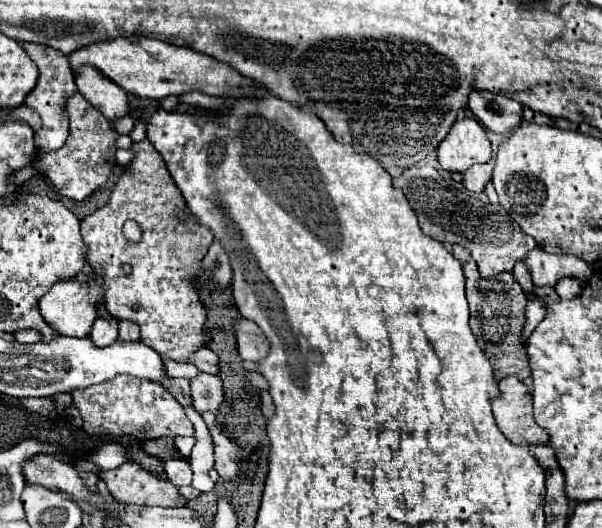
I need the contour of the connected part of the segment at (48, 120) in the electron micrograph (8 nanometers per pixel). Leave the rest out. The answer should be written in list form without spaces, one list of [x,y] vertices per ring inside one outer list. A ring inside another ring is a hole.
[[[21,43],[21,47],[25,49],[25,53],[33,59],[33,63],[39,69],[37,85],[33,87],[33,91],[25,99],[25,105],[31,107],[31,109],[35,109],[41,115],[41,121],[43,121],[43,127],[35,133],[35,145],[43,153],[57,151],[61,145],[65,145],[67,135],[69,135],[69,117],[67,117],[65,105],[67,105],[67,99],[73,93],[77,93],[73,69],[69,65],[67,55],[59,53],[57,49],[51,49],[47,45],[37,45],[37,43]]]

